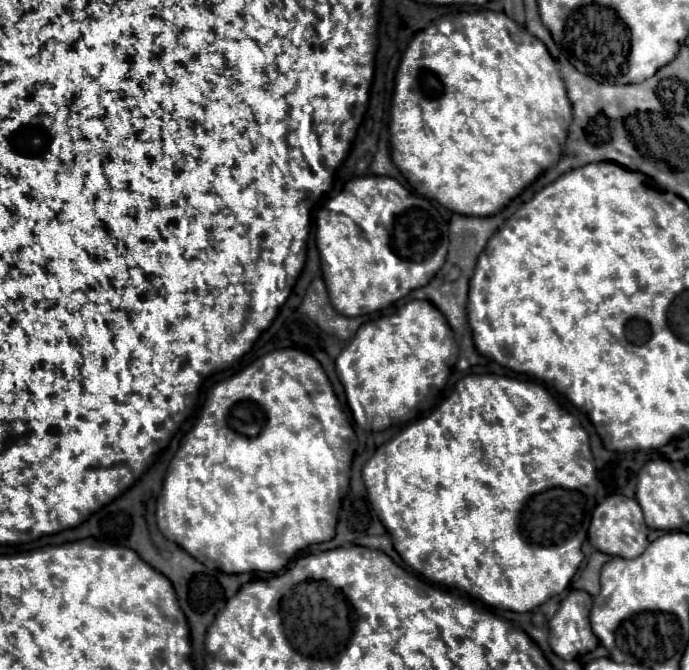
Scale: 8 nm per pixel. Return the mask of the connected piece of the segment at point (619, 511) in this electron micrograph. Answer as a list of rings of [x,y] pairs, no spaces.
[[[621,494],[609,495],[593,512],[589,526],[589,542],[605,554],[621,558],[637,558],[649,544],[647,526],[643,526],[643,514],[637,502]]]

